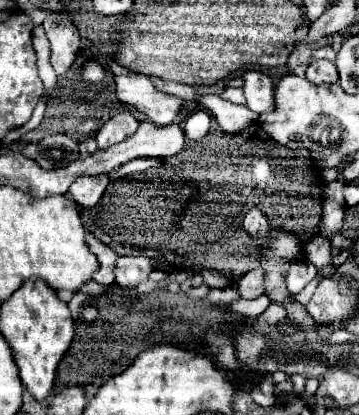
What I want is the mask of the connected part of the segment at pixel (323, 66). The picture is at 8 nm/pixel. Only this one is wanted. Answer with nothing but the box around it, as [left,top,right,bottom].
[307,61,339,85]

